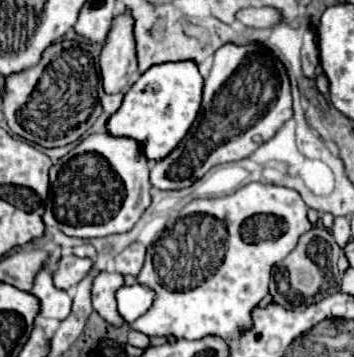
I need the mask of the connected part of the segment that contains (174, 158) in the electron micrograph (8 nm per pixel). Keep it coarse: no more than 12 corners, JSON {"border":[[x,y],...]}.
{"border":[[223,44],[161,190],[249,158],[293,116],[285,66]]}

